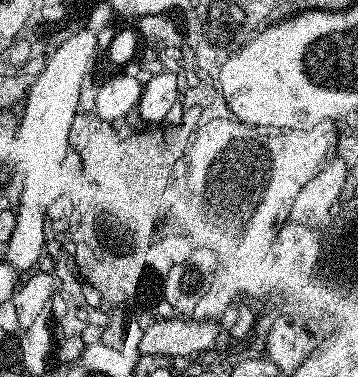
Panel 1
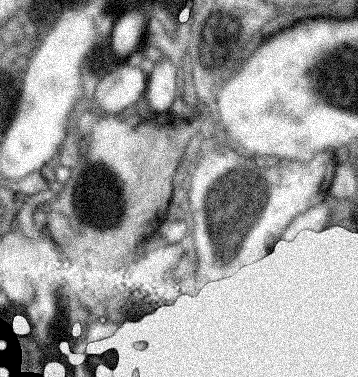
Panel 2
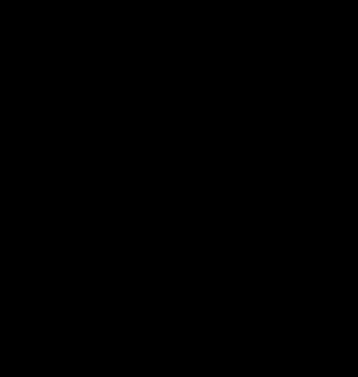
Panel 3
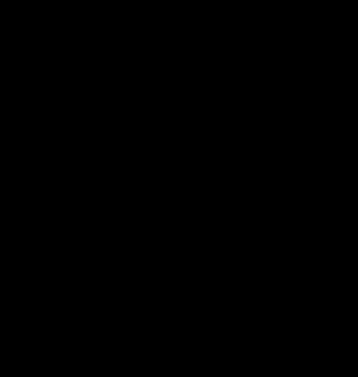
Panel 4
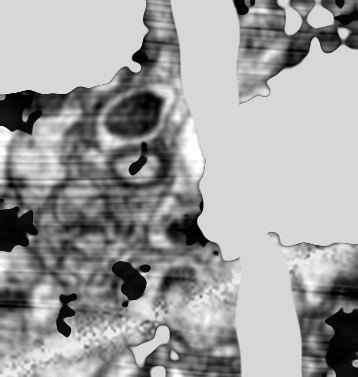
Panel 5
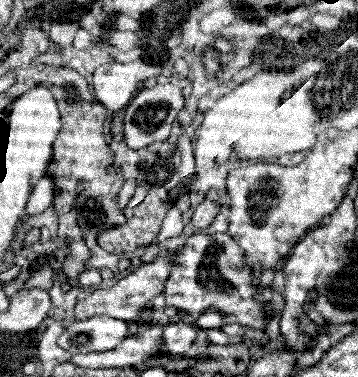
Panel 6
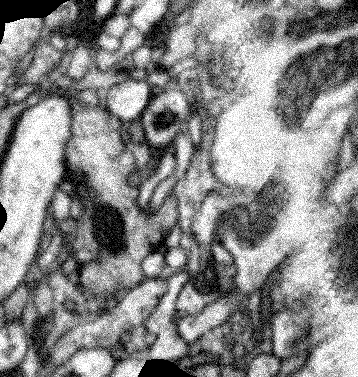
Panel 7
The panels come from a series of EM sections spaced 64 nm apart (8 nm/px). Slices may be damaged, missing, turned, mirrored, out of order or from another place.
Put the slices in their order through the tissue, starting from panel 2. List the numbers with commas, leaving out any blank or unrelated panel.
2, 1, 7, 6, 5

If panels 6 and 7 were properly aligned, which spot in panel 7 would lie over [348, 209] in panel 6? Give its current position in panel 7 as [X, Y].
[332, 196]

